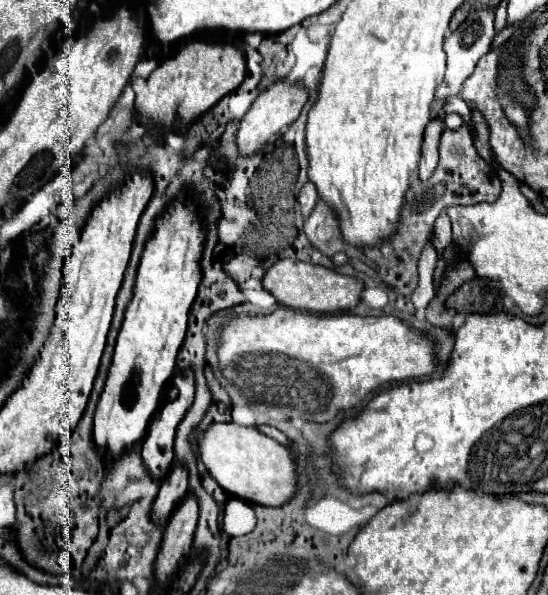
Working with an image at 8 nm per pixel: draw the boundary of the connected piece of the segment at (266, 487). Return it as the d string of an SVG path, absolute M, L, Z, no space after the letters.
M212 424L198 440L206 472L236 498L262 506L284 506L298 492L298 472L294 454L258 428L238 424Z

